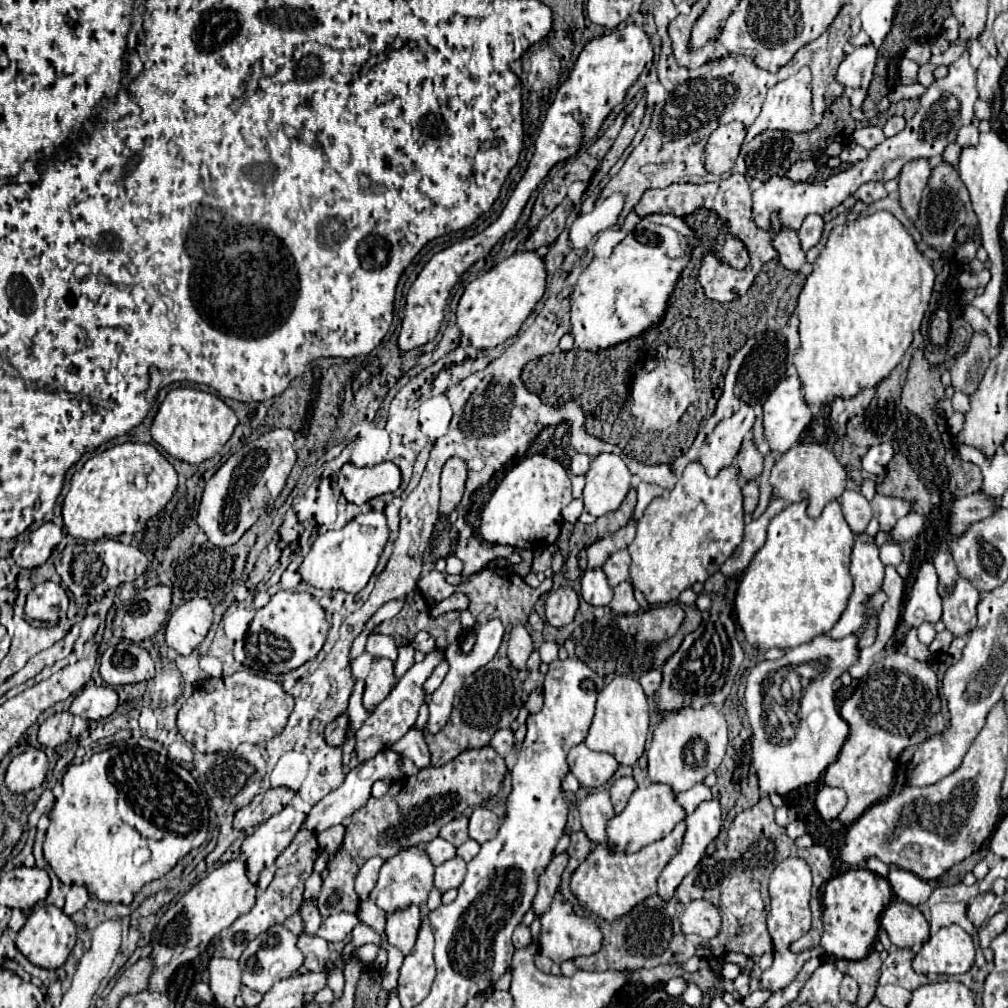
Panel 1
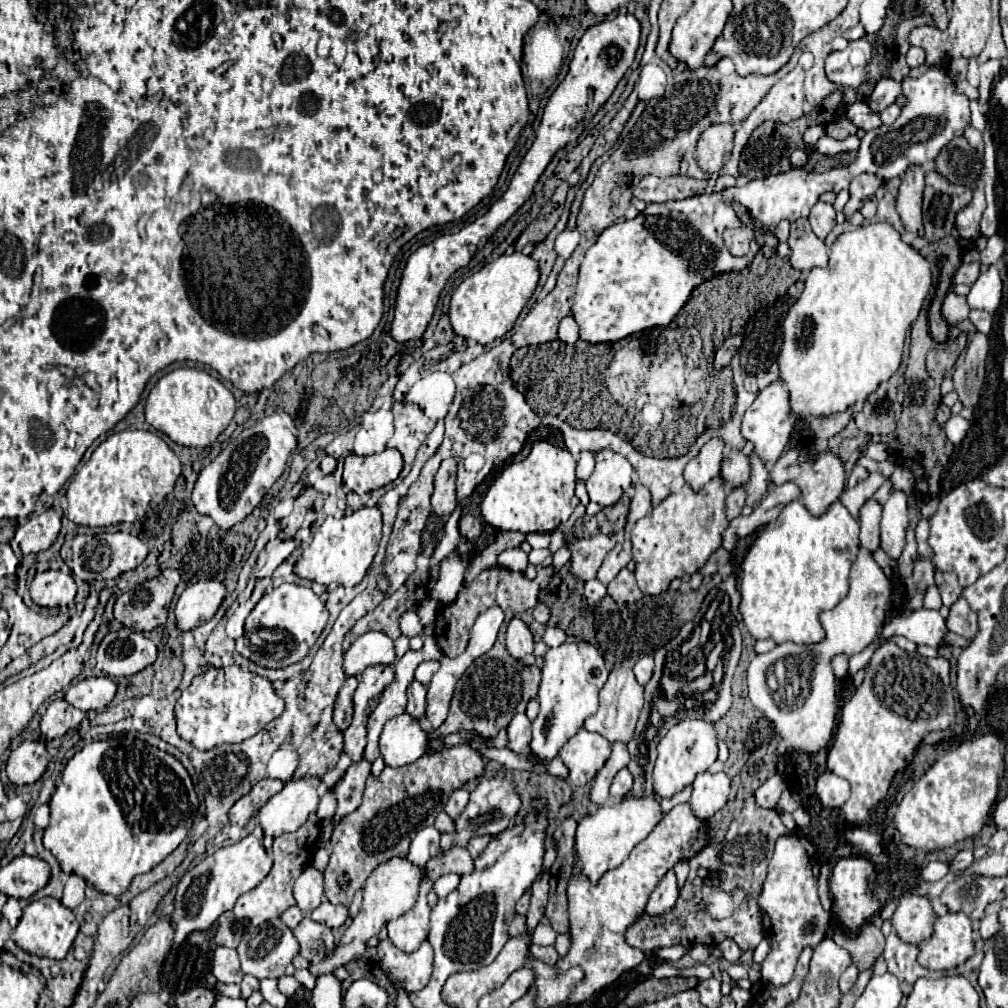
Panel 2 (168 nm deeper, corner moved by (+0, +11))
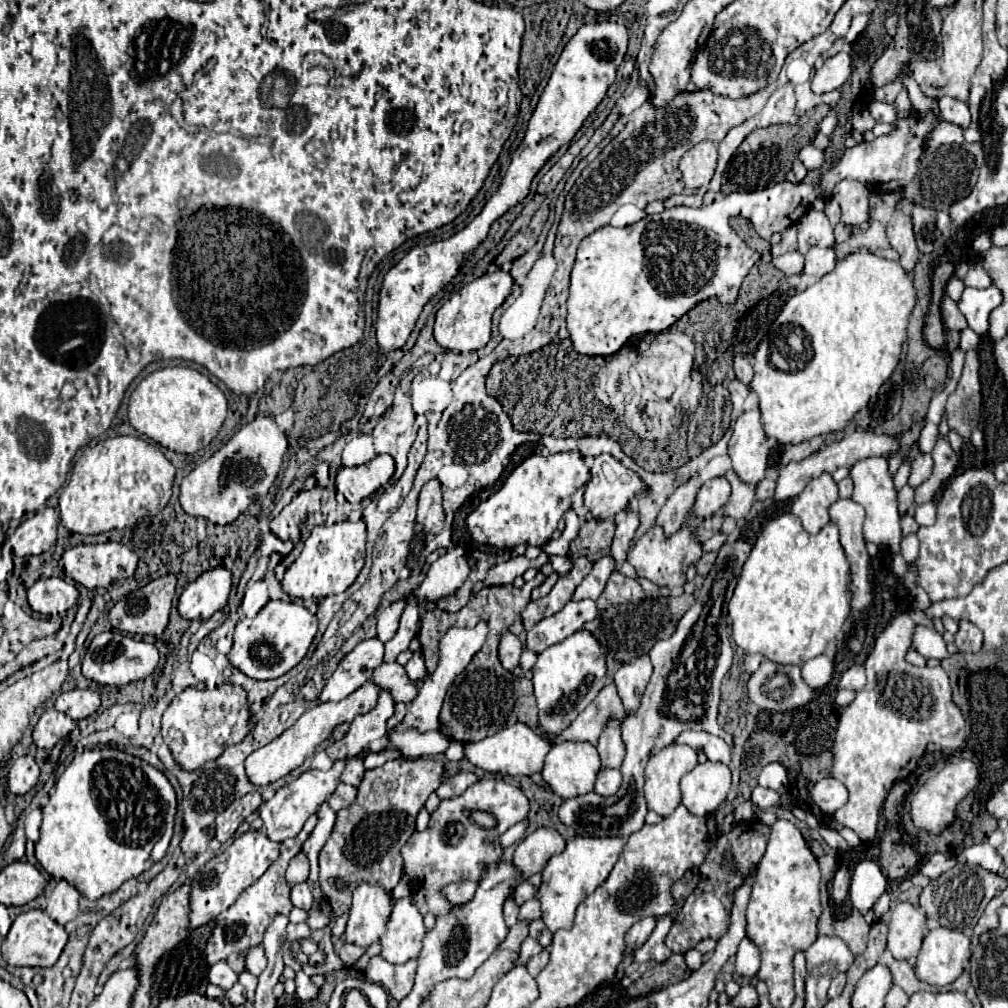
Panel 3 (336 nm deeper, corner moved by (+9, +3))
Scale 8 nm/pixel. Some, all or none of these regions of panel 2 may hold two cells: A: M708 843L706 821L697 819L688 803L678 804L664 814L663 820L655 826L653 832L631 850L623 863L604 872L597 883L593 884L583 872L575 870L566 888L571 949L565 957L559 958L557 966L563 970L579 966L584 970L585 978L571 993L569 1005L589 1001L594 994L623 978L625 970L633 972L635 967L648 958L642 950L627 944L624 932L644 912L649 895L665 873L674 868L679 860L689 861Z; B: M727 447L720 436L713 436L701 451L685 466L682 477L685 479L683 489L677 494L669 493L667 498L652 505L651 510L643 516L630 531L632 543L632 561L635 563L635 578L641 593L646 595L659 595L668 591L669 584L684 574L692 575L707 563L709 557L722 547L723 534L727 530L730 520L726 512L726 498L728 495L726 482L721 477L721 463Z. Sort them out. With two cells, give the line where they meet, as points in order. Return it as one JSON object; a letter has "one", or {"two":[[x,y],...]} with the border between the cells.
{"A":"one","B":{"two":[[719,475],[714,476],[696,491],[688,483],[685,483]]}}

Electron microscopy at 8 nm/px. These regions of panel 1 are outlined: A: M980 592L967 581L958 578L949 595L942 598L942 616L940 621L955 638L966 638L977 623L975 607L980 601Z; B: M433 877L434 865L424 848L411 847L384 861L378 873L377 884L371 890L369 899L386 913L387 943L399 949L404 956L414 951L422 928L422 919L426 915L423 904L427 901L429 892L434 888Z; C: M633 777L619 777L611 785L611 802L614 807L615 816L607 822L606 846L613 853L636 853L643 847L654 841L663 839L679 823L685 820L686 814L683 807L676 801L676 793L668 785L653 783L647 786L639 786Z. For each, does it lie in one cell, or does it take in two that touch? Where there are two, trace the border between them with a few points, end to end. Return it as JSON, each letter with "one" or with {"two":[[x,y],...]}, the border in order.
{"A":"one","B":{"two":[[422,907],[417,904],[411,904],[386,916]]},"C":{"two":[[638,787],[630,795],[626,805],[615,814]]}}

